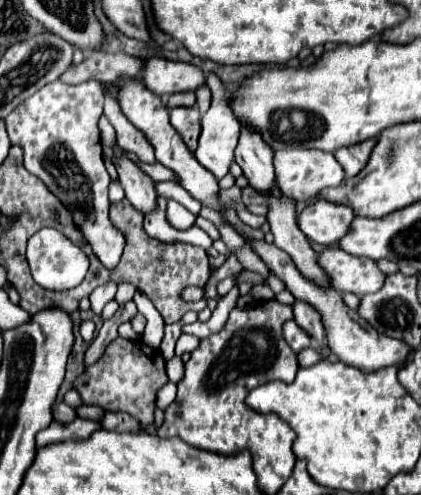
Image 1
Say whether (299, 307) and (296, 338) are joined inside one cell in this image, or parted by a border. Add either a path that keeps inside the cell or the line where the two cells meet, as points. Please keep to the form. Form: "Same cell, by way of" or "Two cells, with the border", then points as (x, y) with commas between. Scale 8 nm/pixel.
Two cells, with the border (294, 319), (295, 322), (297, 322), (297, 324), (301, 326), (302, 329), (306, 330), (306, 333), (310, 334), (310, 337), (312, 337), (313, 340)

